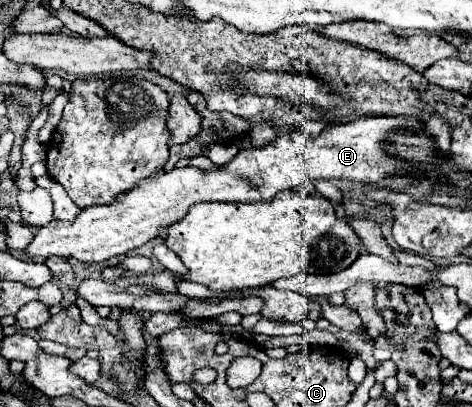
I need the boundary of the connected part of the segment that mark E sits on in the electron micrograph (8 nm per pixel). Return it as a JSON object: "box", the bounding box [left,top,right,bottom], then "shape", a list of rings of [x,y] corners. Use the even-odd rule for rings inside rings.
{"box":[26,117,452,263],"shape":[[[378,117],[328,127],[318,137],[292,131],[264,147],[242,149],[230,163],[216,169],[204,171],[198,167],[182,167],[156,173],[140,181],[134,189],[120,193],[110,205],[82,209],[74,221],[50,221],[38,229],[32,243],[26,247],[26,253],[40,257],[74,257],[86,263],[106,261],[156,239],[160,229],[180,221],[196,203],[262,203],[272,201],[279,191],[296,189],[302,183],[322,179],[348,179],[360,181],[362,185],[378,185],[386,179],[408,177],[408,169],[404,169],[404,165],[396,165],[384,147],[386,138],[394,131],[417,129],[436,133],[440,149],[448,149],[452,143],[452,137],[448,137],[448,121],[444,121],[444,117],[432,117],[432,121],[423,124],[410,118]]]}

